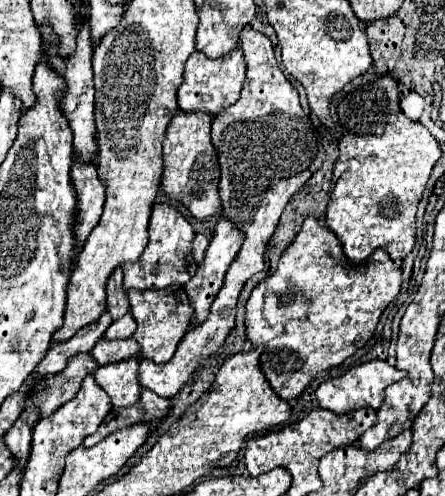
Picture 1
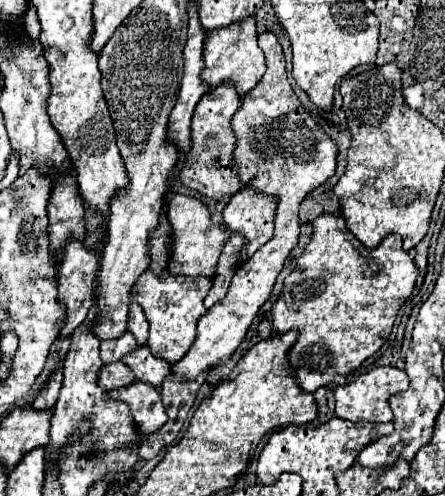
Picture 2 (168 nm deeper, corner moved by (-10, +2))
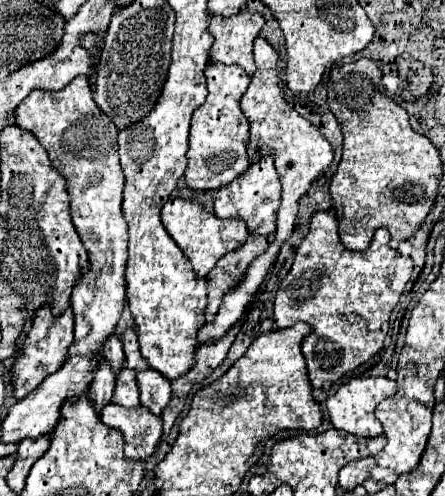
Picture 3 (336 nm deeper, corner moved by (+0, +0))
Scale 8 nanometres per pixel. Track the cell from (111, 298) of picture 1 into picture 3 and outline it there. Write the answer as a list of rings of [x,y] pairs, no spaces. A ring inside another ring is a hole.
[[[126,328],[126,332],[122,334],[122,344],[124,344],[124,354],[126,354],[126,366],[132,368],[132,370],[140,370],[140,368],[146,370],[148,362],[140,354],[138,338],[136,338],[134,328]]]

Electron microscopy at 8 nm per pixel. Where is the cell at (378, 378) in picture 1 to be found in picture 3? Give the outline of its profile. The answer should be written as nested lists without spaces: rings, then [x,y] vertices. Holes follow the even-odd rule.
[[[370,376],[370,378],[354,378],[346,384],[342,384],[332,396],[326,400],[326,408],[330,414],[330,422],[336,430],[344,430],[354,436],[366,436],[374,438],[382,434],[382,424],[374,416],[374,408],[384,400],[394,396],[398,390],[398,384],[386,376]]]

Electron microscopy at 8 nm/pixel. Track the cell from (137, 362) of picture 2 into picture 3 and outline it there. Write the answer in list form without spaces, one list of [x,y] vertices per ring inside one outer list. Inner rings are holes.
[[[148,368],[136,372],[136,384],[140,388],[140,402],[160,416],[162,408],[170,400],[170,382],[164,376],[160,376],[160,372]]]

